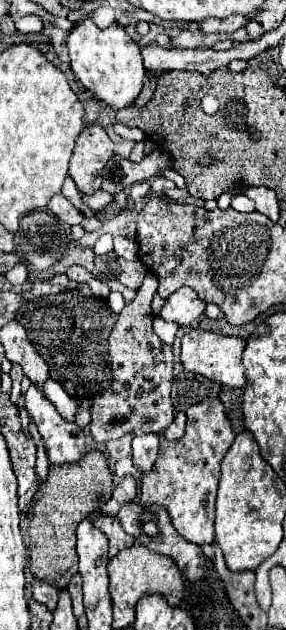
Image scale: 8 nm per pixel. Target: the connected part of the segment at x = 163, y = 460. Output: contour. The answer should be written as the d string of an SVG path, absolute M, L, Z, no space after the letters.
M205 398L187 412L187 432L181 440L161 440L159 458L153 472L141 478L141 504L157 504L167 508L175 530L193 544L211 544L215 540L215 494L219 484L219 466L233 444L233 430L225 418L223 404Z

